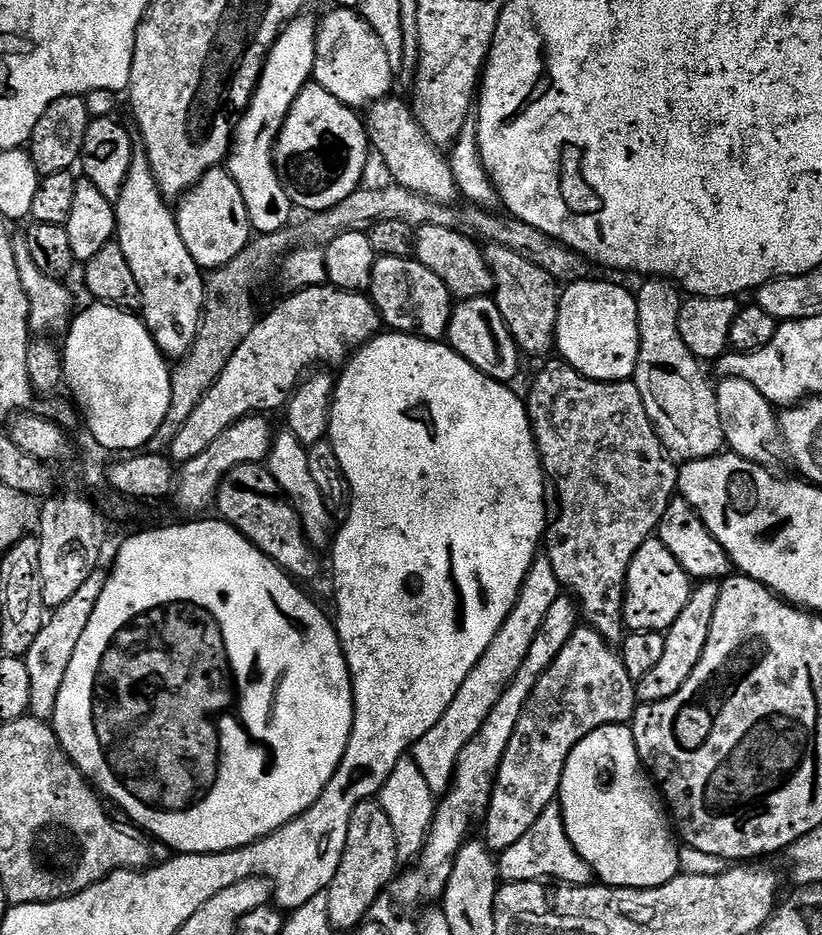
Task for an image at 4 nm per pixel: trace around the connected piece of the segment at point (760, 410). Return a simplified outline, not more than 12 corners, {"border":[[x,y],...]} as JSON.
{"border":[[733,376],[715,390],[725,445],[771,465],[777,409]]}

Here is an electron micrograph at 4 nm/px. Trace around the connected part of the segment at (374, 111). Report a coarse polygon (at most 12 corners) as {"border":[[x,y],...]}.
{"border":[[405,101],[367,109],[371,151],[399,187],[439,204],[458,193],[449,157]]}

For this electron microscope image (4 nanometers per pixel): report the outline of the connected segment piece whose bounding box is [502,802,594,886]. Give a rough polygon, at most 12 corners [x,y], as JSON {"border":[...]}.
{"border":[[559,803],[502,854],[505,881],[593,883]]}

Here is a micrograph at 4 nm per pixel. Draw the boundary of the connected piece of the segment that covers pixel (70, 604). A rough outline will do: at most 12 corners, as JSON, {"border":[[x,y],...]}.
{"border":[[98,570],[51,609],[23,657],[29,713],[51,721],[78,638],[100,604]]}

